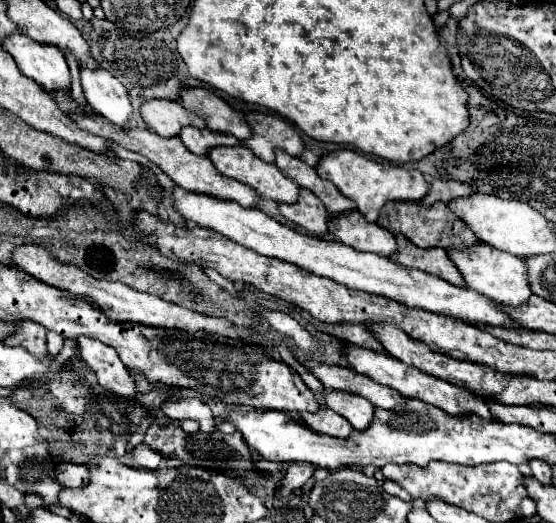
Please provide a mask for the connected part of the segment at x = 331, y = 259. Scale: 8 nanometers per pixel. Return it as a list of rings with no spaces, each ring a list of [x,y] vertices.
[[[175,187],[173,199],[175,199],[177,211],[187,221],[213,229],[235,243],[245,243],[245,247],[249,247],[261,255],[293,263],[305,271],[333,279],[345,287],[353,287],[357,291],[365,291],[371,295],[381,295],[381,297],[393,299],[397,303],[403,303],[407,307],[433,311],[437,315],[449,315],[451,319],[461,319],[461,321],[469,321],[469,323],[485,323],[485,325],[501,327],[501,329],[509,329],[509,331],[527,331],[517,321],[513,321],[511,315],[505,313],[499,303],[481,295],[479,291],[473,291],[467,287],[465,289],[455,287],[425,271],[401,267],[387,257],[353,251],[353,247],[345,247],[345,243],[341,243],[341,241],[325,241],[321,237],[303,235],[287,225],[277,223],[273,217],[265,215],[261,209],[245,209],[233,201],[223,201],[223,199],[199,195],[199,193],[187,193],[181,187]]]

